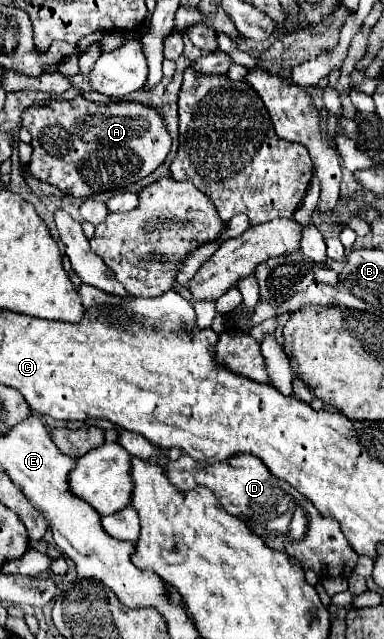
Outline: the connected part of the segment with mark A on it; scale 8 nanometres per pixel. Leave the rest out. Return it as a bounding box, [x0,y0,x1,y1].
[22,97,172,197]

